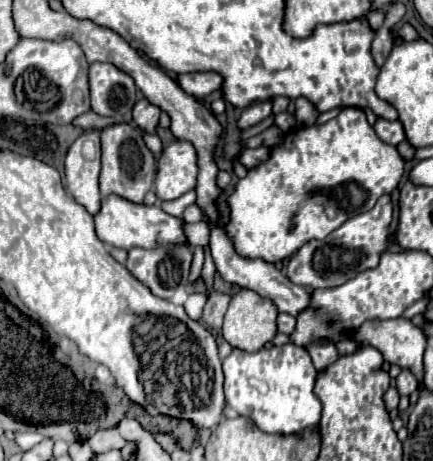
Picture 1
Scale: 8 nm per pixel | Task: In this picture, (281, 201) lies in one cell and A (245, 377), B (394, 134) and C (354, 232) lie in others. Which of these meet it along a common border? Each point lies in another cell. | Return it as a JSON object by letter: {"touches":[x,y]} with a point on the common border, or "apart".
{"A":"apart","B":{"touches":[381,138]},"C":{"touches":[339,226]}}

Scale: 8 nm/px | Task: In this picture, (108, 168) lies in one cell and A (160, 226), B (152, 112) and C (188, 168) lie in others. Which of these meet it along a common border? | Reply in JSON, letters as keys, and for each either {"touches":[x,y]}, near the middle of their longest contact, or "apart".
{"A":{"touches":[123,197]},"B":{"touches":[135,125]},"C":{"touches":[154,177]}}

